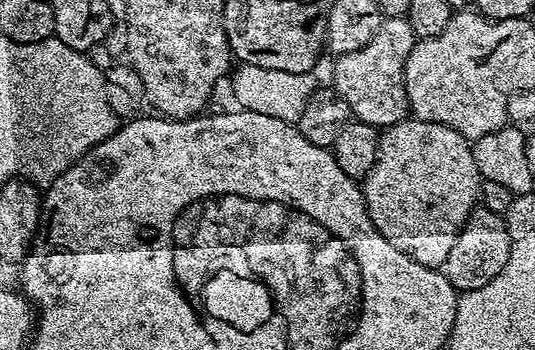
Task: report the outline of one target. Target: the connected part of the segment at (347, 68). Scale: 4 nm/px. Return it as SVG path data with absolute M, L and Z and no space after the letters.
M384 18L377 33L361 49L338 56L335 62L334 94L345 97L352 116L360 123L386 129L408 118L411 106L407 100L405 65L415 44L415 34L407 18Z

